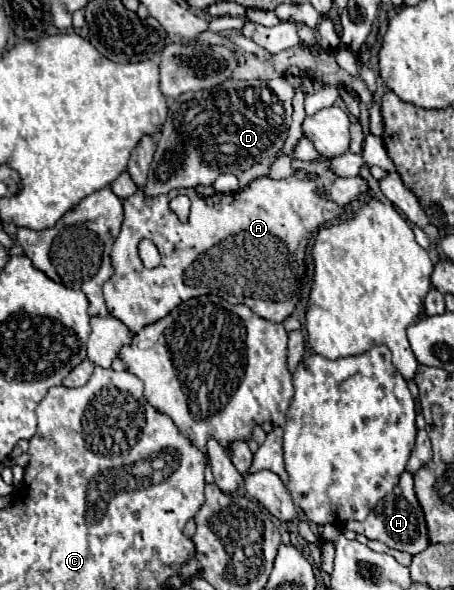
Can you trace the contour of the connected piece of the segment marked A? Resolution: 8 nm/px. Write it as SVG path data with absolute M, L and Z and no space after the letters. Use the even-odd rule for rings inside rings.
M292 160L292 168L304 170L314 178L290 176L284 180L272 180L264 176L254 180L244 190L238 190L232 194L214 194L208 198L196 196L196 190L192 188L174 190L170 194L162 194L156 198L146 198L144 192L138 190L136 194L126 198L122 230L110 254L114 274L104 284L104 300L106 300L108 312L114 318L122 320L134 334L134 332L140 332L144 326L154 324L164 316L168 316L180 302L186 302L202 294L216 294L226 298L232 304L246 304L260 318L266 318L272 322L282 322L284 318L288 318L300 298L300 278L306 272L304 252L308 248L310 236L322 224L332 222L344 212L342 206L328 202L316 194L316 188L326 186L336 178L334 172L328 168L328 162ZM178 194L190 196L190 202L192 202L190 220L186 224L182 224L168 208L168 202ZM142 238L152 240L162 258L162 262L152 270L148 270L138 256L138 242Z

